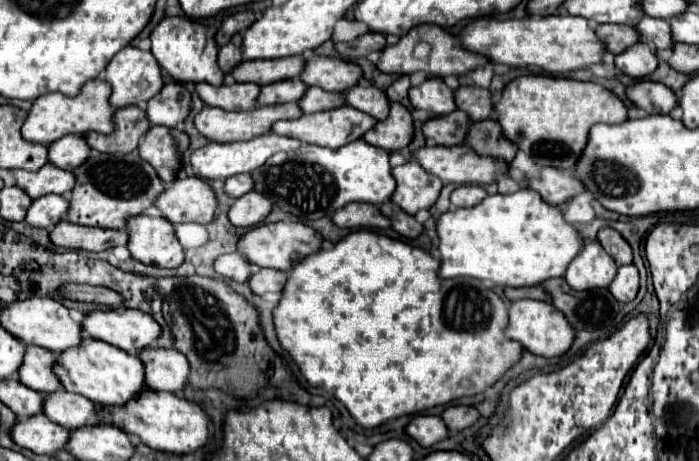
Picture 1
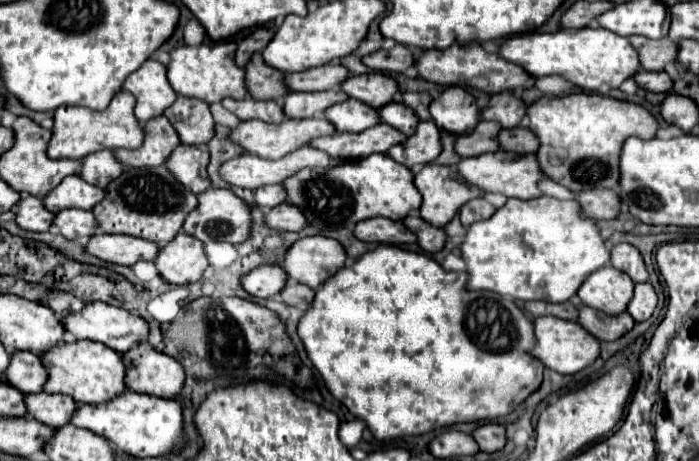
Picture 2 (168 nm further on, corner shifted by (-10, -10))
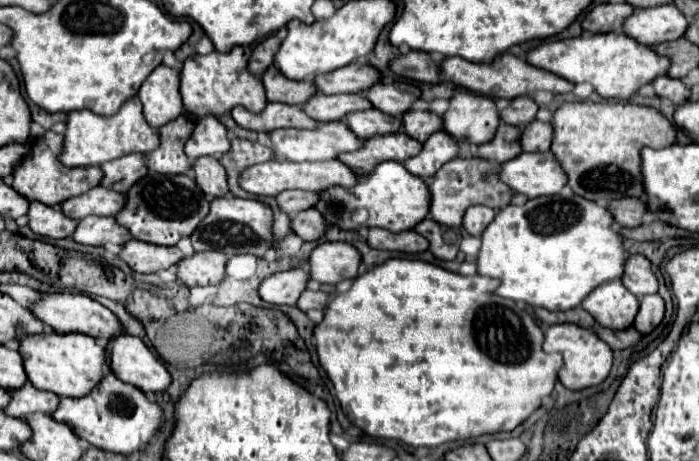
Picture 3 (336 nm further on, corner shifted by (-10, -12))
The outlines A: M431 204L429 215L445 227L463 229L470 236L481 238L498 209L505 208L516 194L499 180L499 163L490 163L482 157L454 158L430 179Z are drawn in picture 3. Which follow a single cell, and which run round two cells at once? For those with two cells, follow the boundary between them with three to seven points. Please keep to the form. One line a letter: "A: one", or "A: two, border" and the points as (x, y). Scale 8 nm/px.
A: two, border (496, 211), (487, 205), (470, 205), (463, 214), (462, 226)

